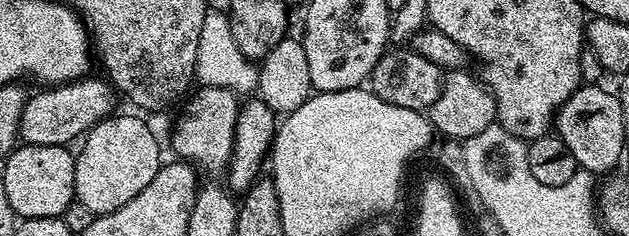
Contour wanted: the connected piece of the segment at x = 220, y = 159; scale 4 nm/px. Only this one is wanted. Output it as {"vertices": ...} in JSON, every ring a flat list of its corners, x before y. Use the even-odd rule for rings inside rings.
{"vertices":[[201,86,185,105,172,133,173,153,199,168,223,172,232,156,240,101,231,89]]}

